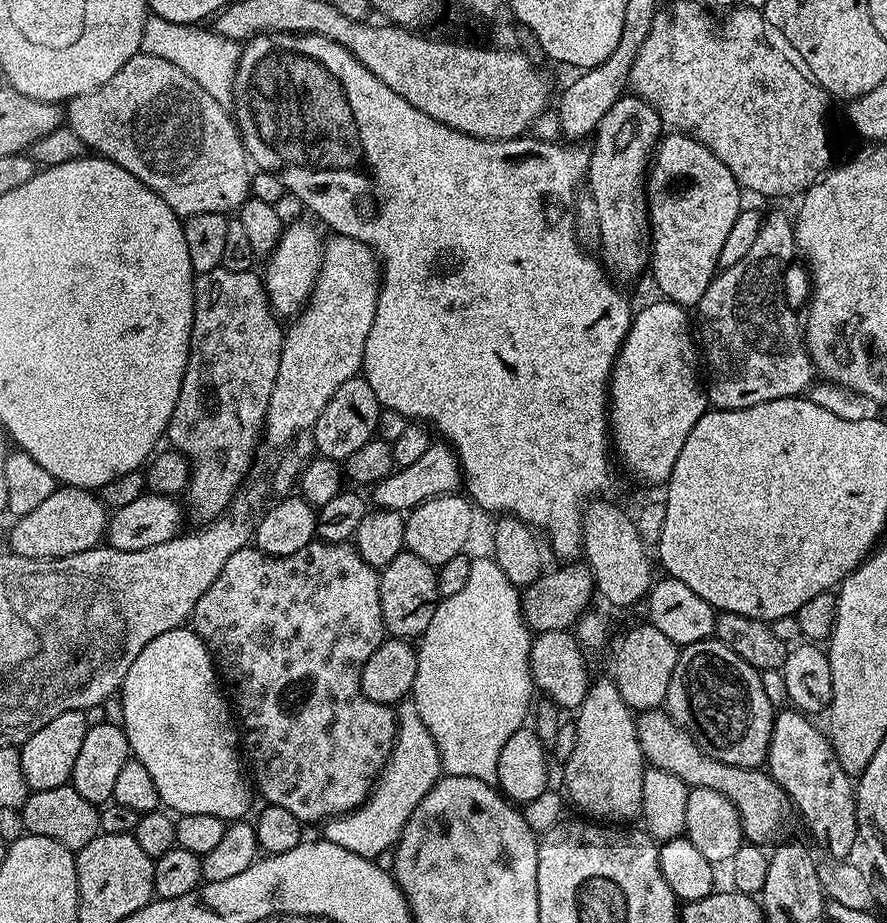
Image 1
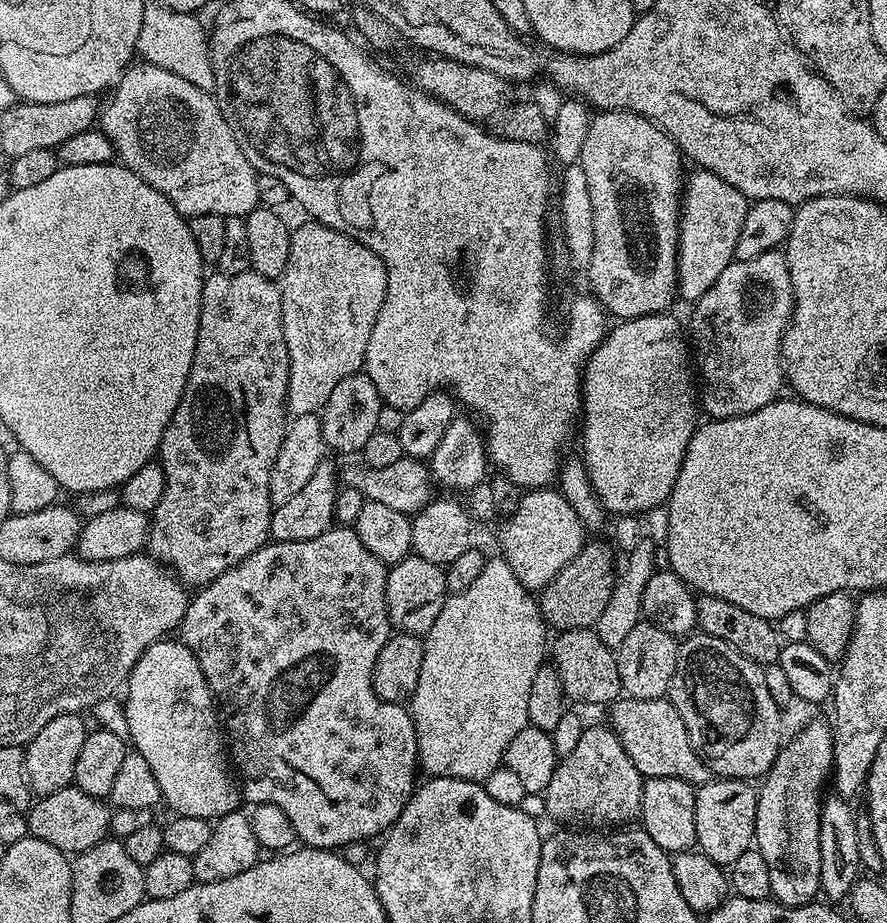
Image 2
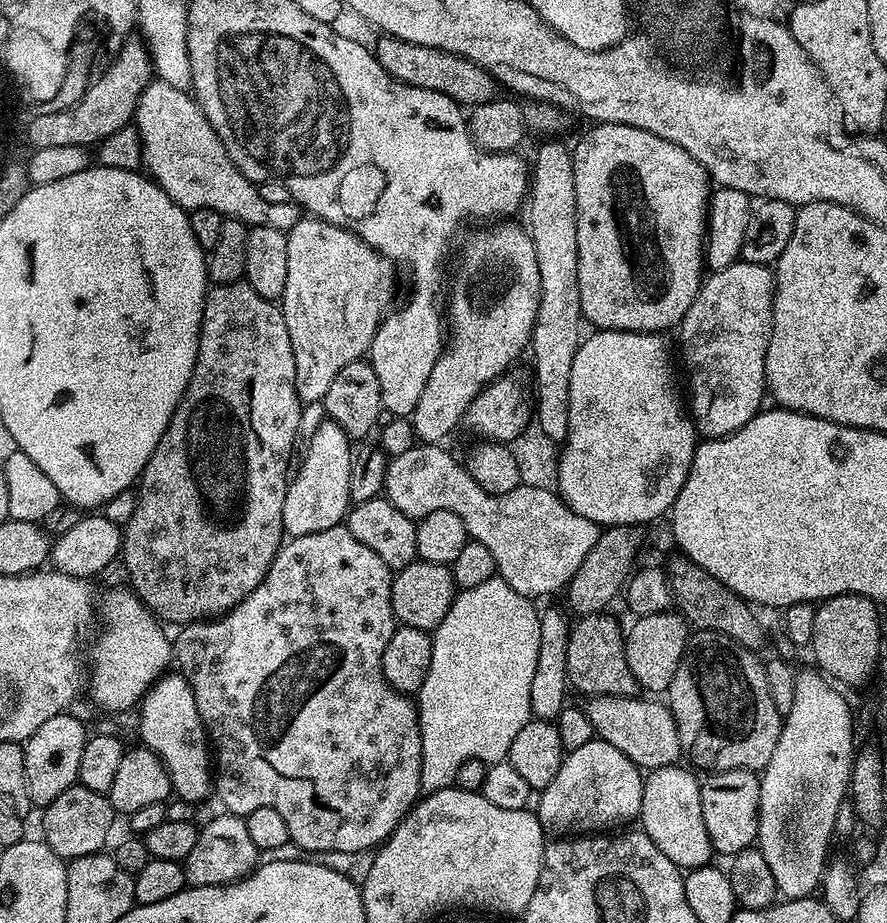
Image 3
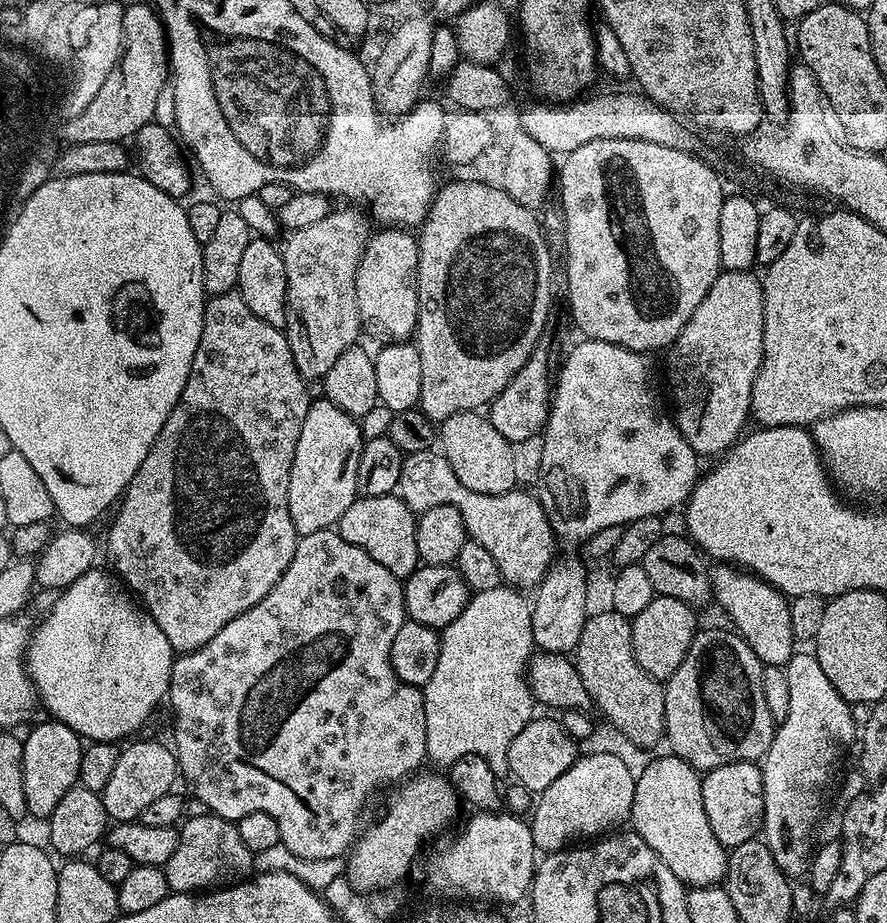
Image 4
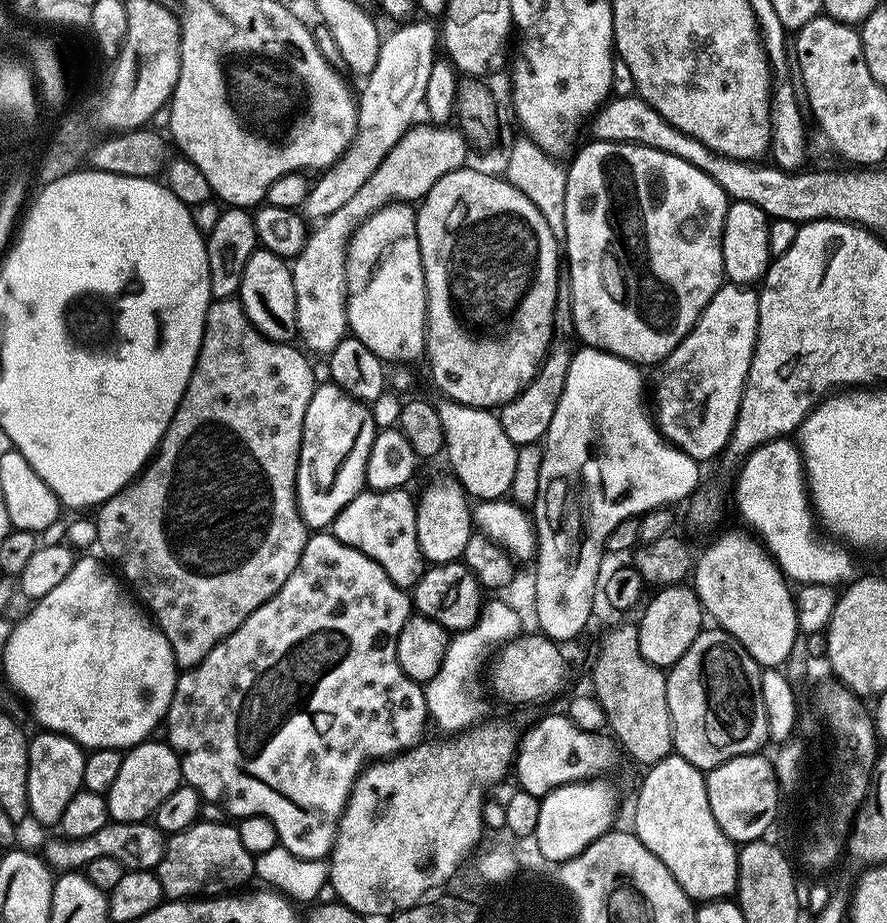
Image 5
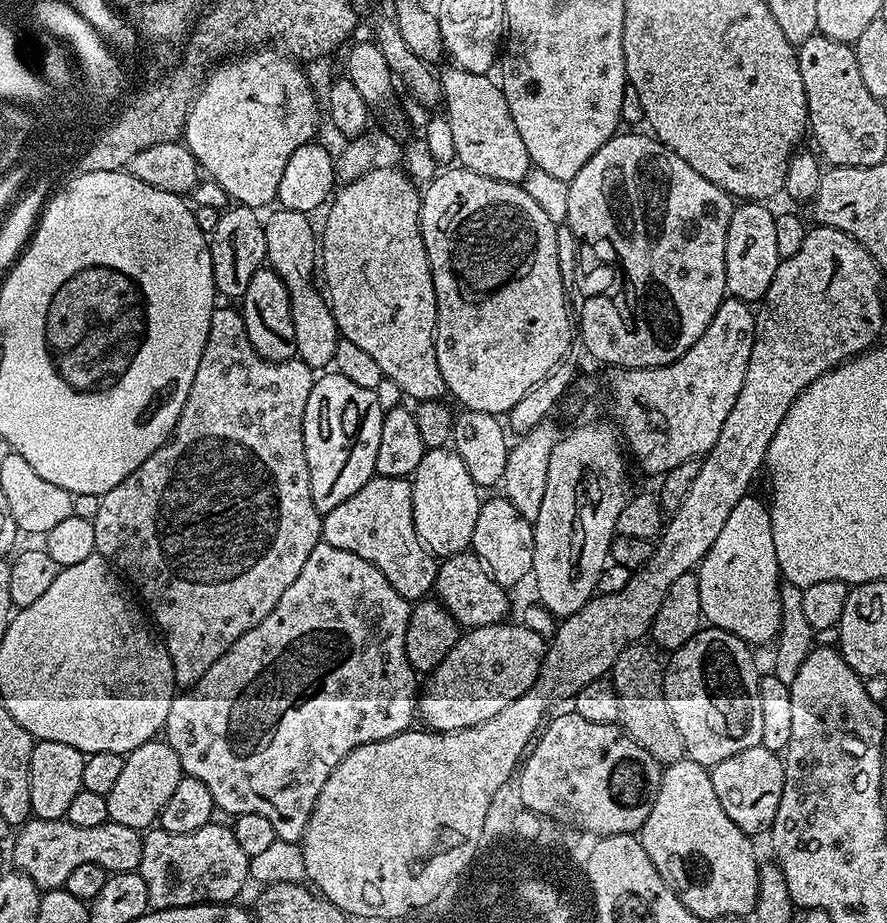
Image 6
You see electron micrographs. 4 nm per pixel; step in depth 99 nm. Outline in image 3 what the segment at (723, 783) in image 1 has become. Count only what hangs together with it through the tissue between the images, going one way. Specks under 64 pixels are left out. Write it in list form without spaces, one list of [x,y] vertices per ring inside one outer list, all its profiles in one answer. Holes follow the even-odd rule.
[[[640,694],[634,696],[595,695],[587,697],[583,710],[586,718],[590,718],[590,726],[593,733],[599,739],[610,742],[610,746],[622,750],[622,754],[626,754],[626,758],[630,758],[630,762],[634,762],[637,768],[641,770],[665,768],[671,764],[676,764],[681,759],[682,753],[680,751],[680,739],[678,738],[678,726],[672,717],[672,709],[668,707],[663,699],[645,698]]]

